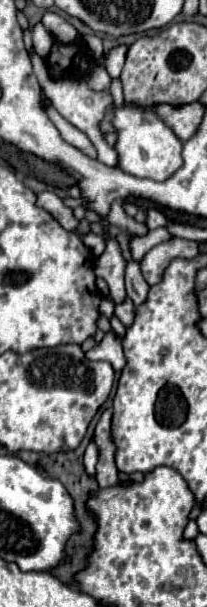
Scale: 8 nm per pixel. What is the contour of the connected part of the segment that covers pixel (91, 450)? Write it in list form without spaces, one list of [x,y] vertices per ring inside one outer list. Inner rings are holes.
[[[94,441],[88,445],[88,449],[86,449],[86,453],[84,453],[84,467],[86,467],[86,471],[88,471],[88,475],[90,477],[94,477],[94,467],[96,467],[96,457],[98,457],[98,451],[96,451],[96,445],[94,445]]]

